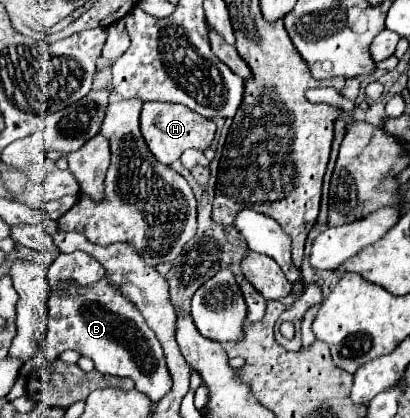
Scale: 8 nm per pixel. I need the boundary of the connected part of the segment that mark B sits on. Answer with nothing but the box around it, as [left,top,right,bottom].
[21,278,171,402]

